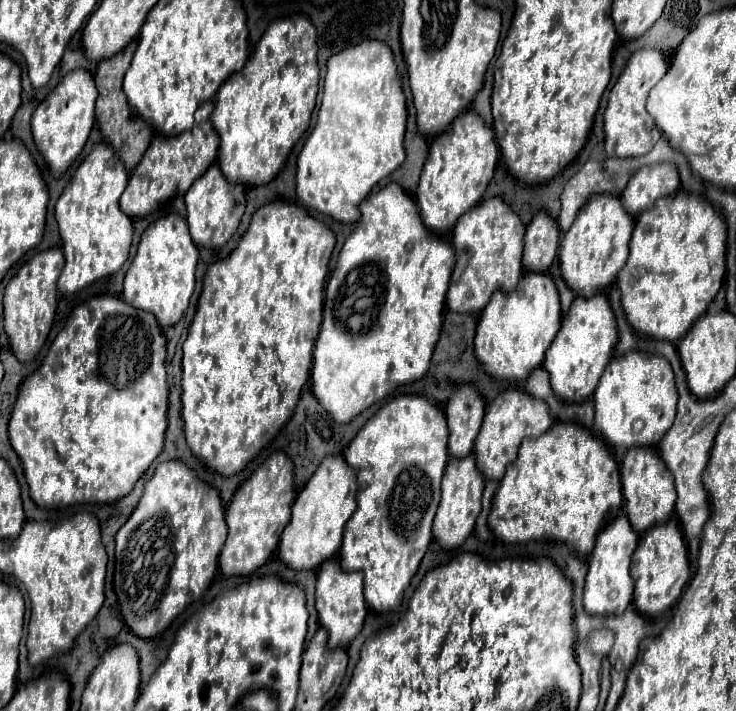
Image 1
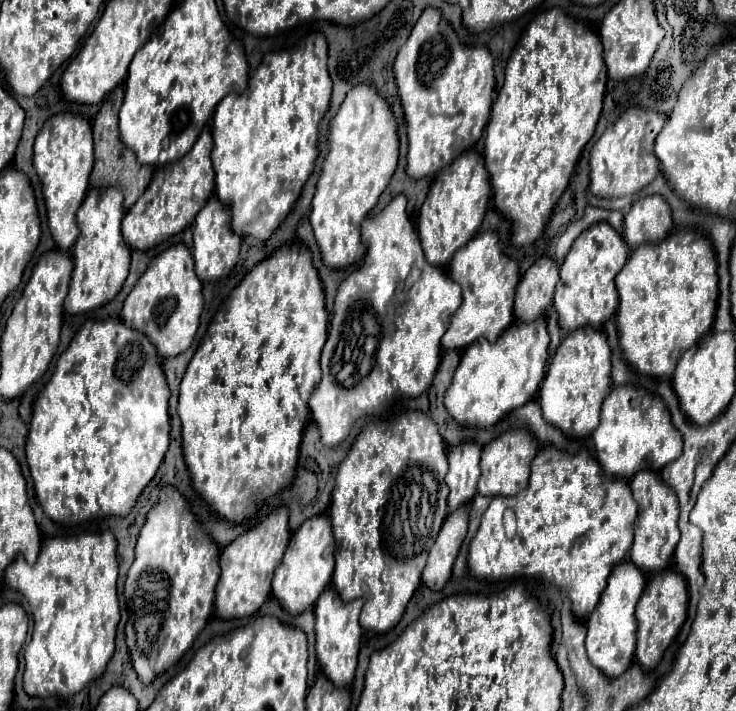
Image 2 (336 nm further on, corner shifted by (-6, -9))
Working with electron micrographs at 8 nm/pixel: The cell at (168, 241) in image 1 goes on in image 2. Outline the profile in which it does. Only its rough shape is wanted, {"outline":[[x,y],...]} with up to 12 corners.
{"outline":[[184,244],[156,256],[122,318],[160,358],[186,352],[202,284]]}

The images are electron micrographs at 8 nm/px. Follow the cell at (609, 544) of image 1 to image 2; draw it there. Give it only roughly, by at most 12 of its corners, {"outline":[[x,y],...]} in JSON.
{"outline":[[618,564],[588,618],[588,658],[606,678],[634,662],[646,578]]}

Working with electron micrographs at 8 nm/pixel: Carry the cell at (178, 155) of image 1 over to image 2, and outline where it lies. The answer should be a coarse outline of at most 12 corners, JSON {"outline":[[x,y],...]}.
{"outline":[[212,134],[156,170],[122,220],[148,250],[194,222],[214,194]]}

